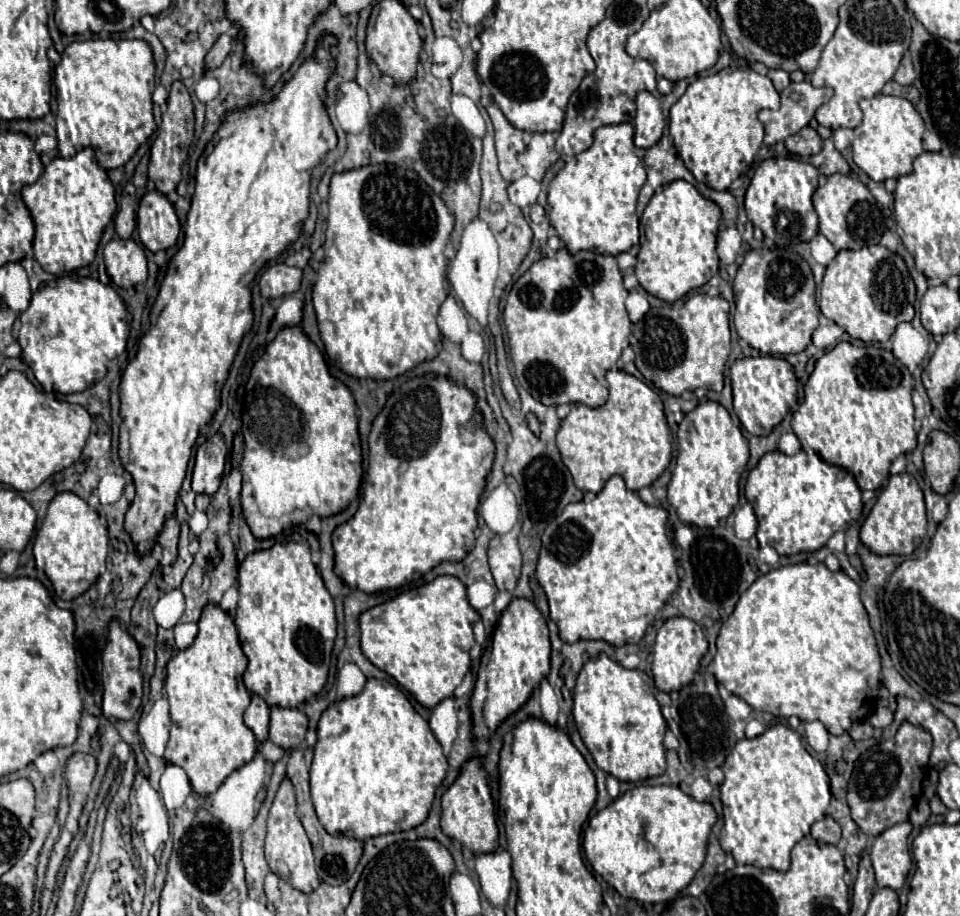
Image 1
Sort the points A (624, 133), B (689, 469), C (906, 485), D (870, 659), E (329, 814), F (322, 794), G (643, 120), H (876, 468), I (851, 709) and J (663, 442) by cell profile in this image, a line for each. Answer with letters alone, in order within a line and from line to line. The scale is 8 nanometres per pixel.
A
B
C
D I
E F
G
H
J

